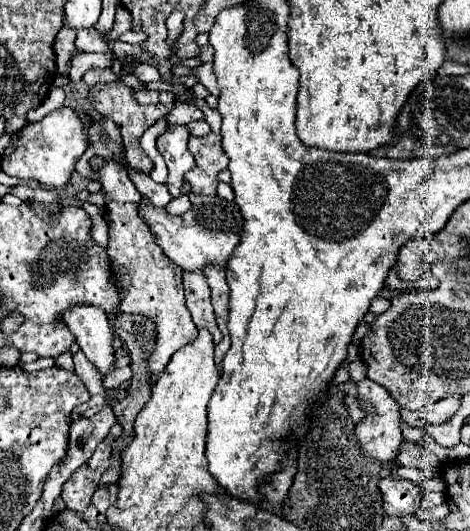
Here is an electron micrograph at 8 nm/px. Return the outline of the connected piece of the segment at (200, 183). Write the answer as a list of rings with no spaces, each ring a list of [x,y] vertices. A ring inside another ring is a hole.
[[[209,133],[205,137],[189,137],[189,151],[194,155],[195,169],[187,173],[187,181],[195,195],[215,195],[219,173],[227,169],[227,155],[221,149],[221,135]]]

